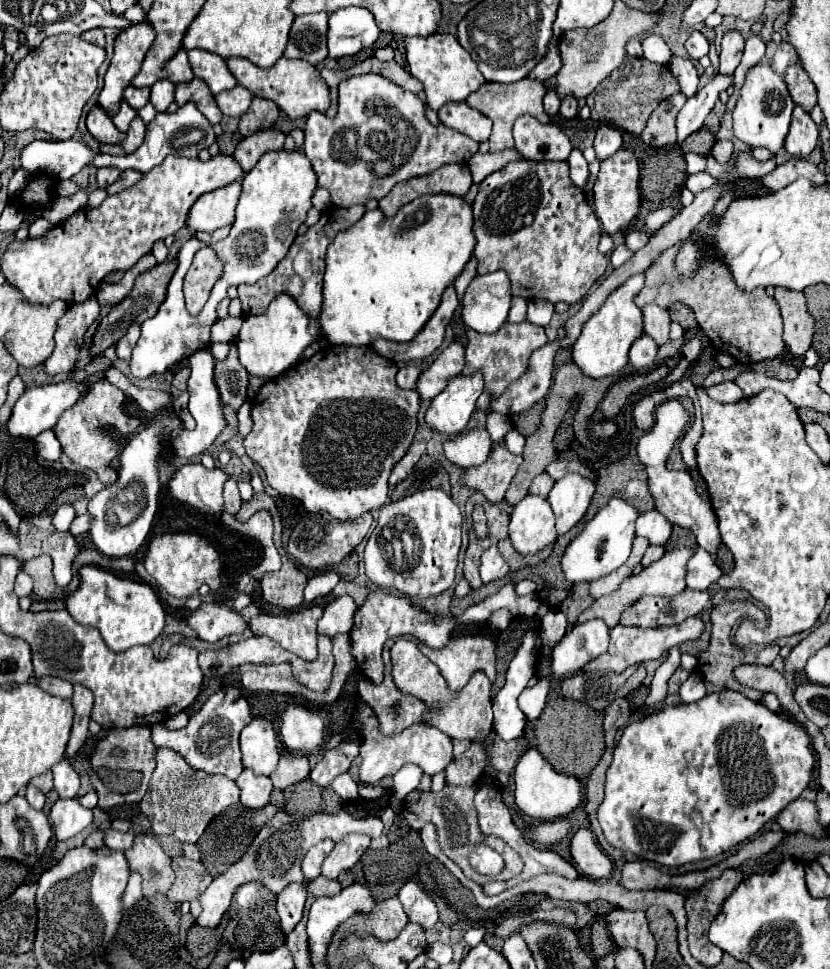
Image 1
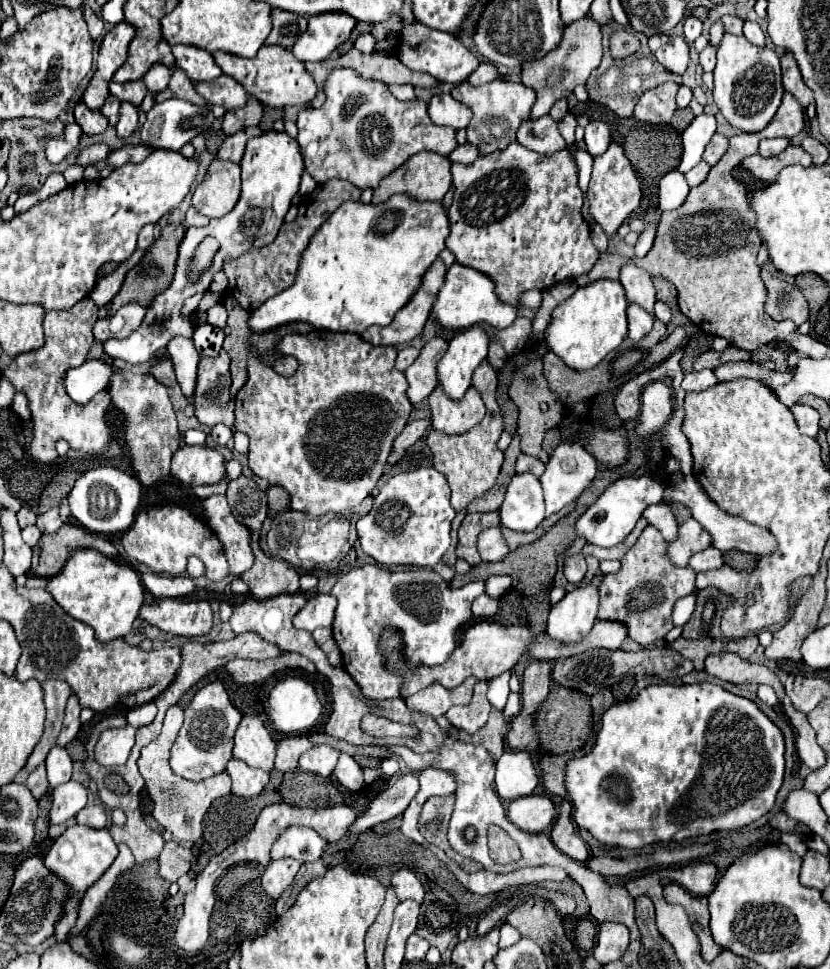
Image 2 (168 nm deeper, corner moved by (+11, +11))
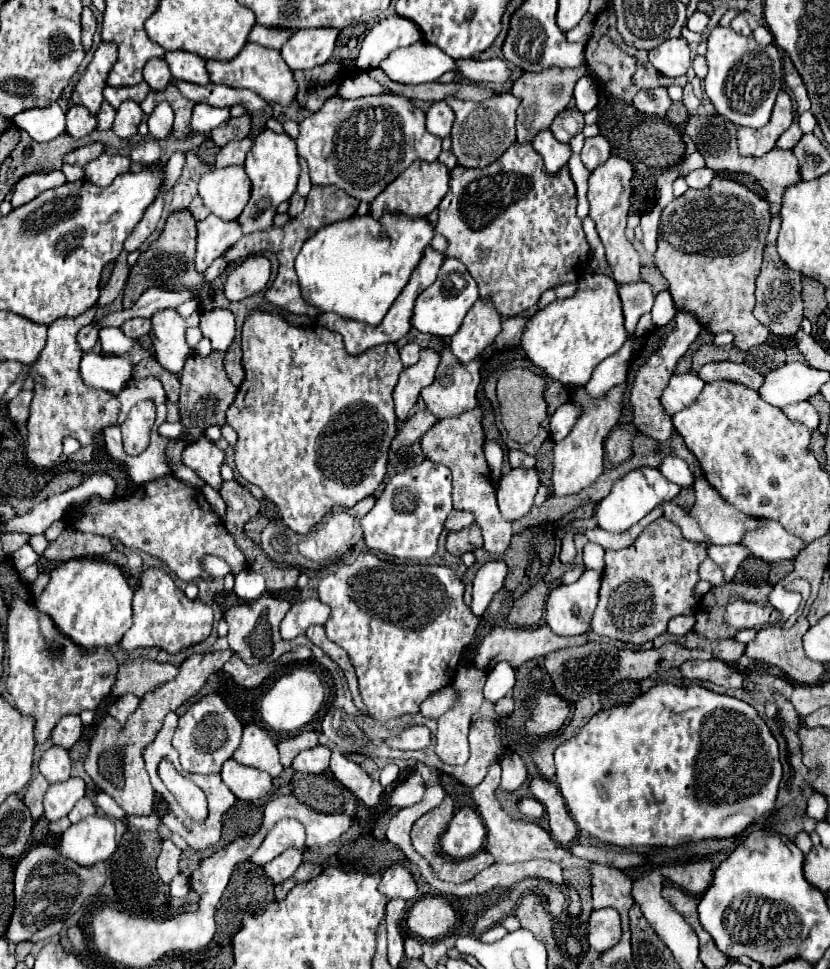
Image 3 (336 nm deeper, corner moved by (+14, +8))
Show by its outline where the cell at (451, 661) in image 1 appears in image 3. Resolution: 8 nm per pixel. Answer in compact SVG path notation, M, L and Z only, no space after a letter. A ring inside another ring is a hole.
M538 626L538 628L494 628L486 638L484 642L478 644L476 652L474 652L474 660L472 664L478 668L478 670L492 670L498 662L506 660L512 668L518 668L522 666L526 660L532 660L532 658L540 658L540 656L546 656L554 650L560 650L560 648L566 648L566 646L580 646L580 644L586 644L586 636L558 636L554 634L548 626Z

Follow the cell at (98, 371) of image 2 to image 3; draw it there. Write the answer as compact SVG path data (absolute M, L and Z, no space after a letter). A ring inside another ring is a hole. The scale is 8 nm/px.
M86 354L82 358L80 370L82 378L92 388L102 388L112 394L120 394L124 384L132 378L132 360L130 356L102 356L102 354Z

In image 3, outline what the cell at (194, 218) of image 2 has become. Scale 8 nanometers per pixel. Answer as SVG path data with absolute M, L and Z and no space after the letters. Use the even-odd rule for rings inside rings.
M196 196L194 200L192 200L192 204L190 204L190 212L194 214L194 218L196 220L204 220L210 212L208 212L208 208L204 206L204 202L200 200L200 196Z

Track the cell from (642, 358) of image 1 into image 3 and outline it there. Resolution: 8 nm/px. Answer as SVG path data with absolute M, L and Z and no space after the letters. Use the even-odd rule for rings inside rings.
M638 280L636 284L620 284L618 294L622 300L622 308L624 308L626 330L630 334L634 334L634 328L636 328L640 316L650 312L652 304L654 304L652 286L646 284L644 280Z

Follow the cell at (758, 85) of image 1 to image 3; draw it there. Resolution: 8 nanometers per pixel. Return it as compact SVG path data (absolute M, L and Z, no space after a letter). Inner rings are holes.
M716 26L708 36L706 62L708 76L704 78L704 90L716 112L736 126L762 128L770 120L776 96L782 90L782 56L776 44L760 46L752 36L740 36L730 26Z

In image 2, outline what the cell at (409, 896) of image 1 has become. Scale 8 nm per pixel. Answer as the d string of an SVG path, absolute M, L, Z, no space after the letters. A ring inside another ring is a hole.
M399 869L399 871L391 877L391 887L395 889L399 901L413 899L413 901L423 903L425 889L423 889L421 881L419 881L411 871L407 871L407 869Z

